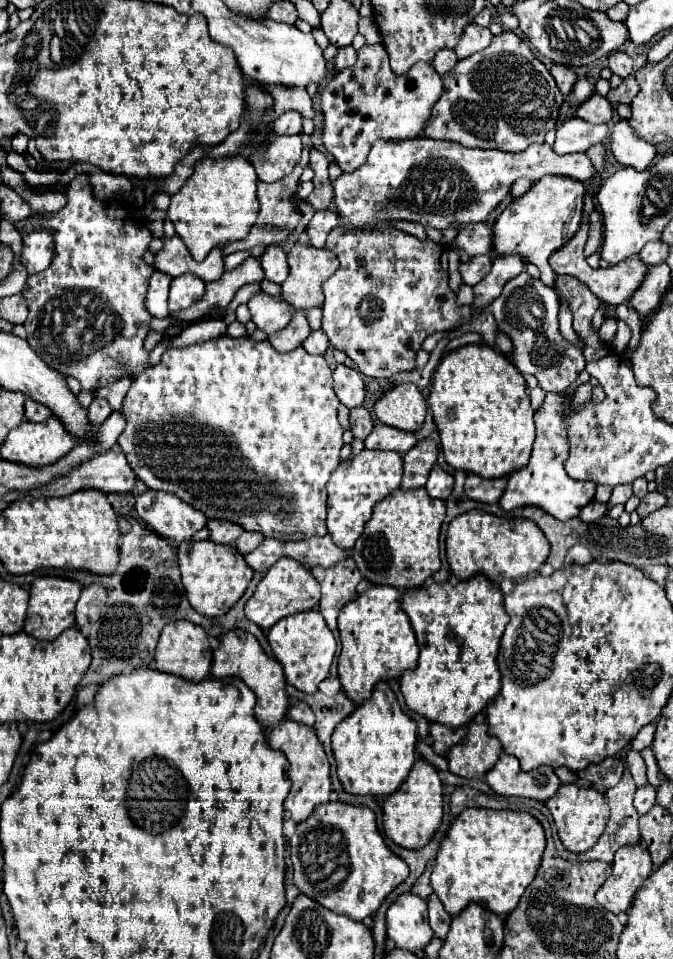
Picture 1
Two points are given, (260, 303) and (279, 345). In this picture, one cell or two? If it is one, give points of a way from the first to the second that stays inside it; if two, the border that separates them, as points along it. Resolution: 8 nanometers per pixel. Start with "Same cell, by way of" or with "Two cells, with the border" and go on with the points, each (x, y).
Two cells, with the border (268, 335), (284, 330), (289, 325), (289, 322), (292, 320), (292, 317), (294, 316), (294, 309)

